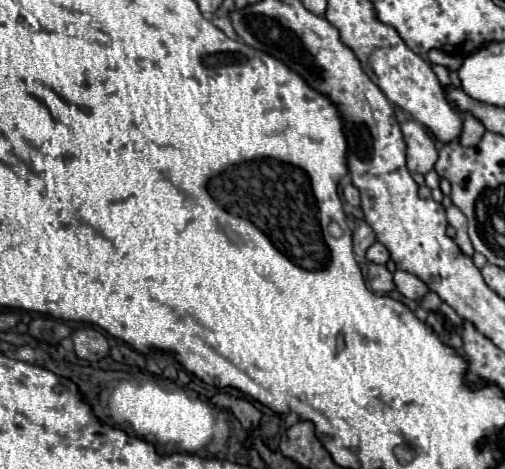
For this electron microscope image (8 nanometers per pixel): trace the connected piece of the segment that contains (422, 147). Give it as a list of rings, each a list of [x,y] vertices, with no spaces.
[[[406,121],[402,125],[402,133],[408,147],[406,151],[408,169],[412,173],[422,173],[422,175],[432,171],[438,159],[438,151],[430,133],[418,121]]]

